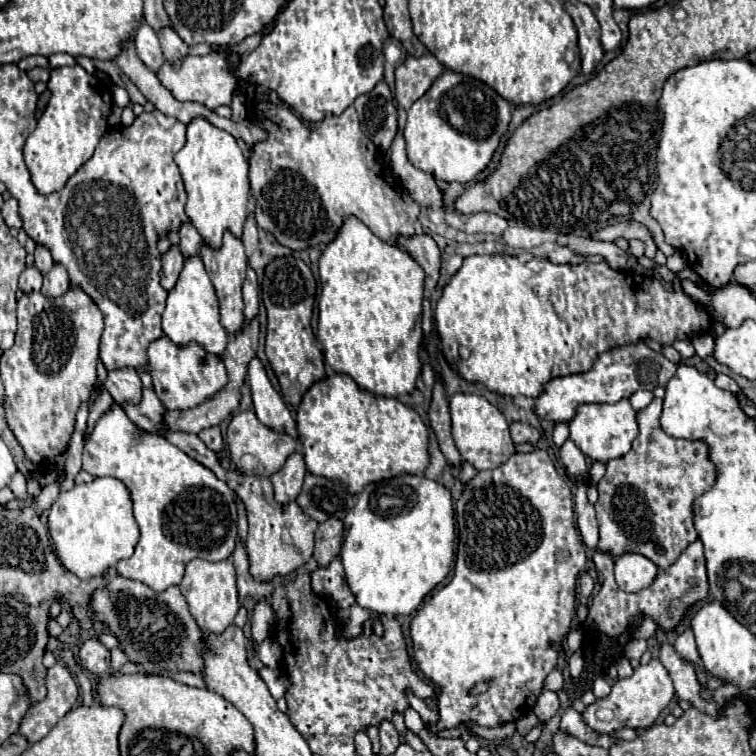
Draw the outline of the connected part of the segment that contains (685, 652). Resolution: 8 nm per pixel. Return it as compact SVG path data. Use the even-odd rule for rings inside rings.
M685 628L679 636L677 636L677 642L675 642L675 650L677 654L691 662L691 664L699 664L701 658L697 654L697 646L695 646L695 636L693 636L693 630L691 628Z

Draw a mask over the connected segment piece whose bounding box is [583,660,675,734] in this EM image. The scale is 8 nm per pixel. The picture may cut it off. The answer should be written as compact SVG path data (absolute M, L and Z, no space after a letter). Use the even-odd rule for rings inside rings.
M651 660L645 666L639 666L631 678L621 678L613 684L611 694L603 700L597 700L593 706L589 706L583 712L583 718L587 722L587 726L591 726L593 730L601 732L601 734L609 734L611 730L617 728L649 728L659 714L667 708L667 704L673 700L675 690L673 690L673 682L669 678L669 672L665 670L665 666L659 660Z

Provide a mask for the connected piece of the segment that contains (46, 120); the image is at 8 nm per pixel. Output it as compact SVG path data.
M63 66L51 70L49 80L51 100L37 122L37 128L25 142L25 164L31 172L31 182L41 194L61 190L67 180L91 156L101 136L107 130L107 116L113 106L111 90L99 78L87 74L81 66Z

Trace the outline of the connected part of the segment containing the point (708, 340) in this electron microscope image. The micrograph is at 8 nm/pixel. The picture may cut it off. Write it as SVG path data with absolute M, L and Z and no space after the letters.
M701 334L701 336L695 336L693 340L693 346L697 350L697 356L707 360L709 356L713 356L713 348L715 348L715 340L711 334Z

